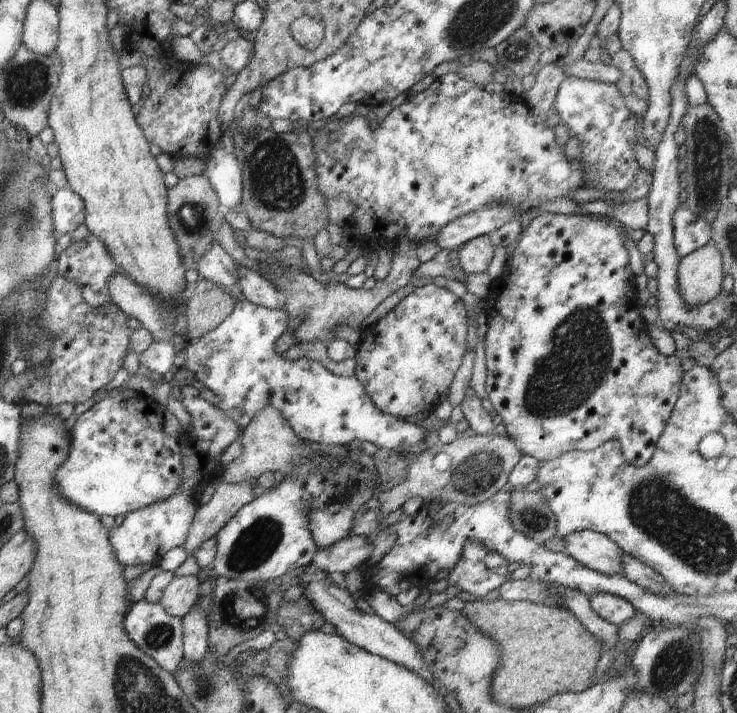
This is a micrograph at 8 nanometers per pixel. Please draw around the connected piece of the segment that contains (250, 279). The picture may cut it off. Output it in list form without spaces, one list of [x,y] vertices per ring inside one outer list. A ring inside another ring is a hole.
[[[238,264],[237,285],[244,298],[252,304],[284,310],[285,296],[270,281],[251,268]]]

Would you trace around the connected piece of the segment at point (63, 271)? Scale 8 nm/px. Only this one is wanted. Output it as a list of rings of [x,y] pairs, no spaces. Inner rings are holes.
[[[92,233],[79,242],[70,243],[58,252],[56,270],[65,278],[76,281],[81,286],[84,300],[92,307],[107,307],[111,302],[109,280],[113,274],[122,273],[121,268],[112,260],[105,244]]]

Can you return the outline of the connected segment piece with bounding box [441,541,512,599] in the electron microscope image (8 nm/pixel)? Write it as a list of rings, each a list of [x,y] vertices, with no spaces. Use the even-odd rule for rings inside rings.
[[[467,542],[460,560],[441,586],[454,585],[478,598],[512,579],[508,562],[499,552],[491,551],[480,543]]]

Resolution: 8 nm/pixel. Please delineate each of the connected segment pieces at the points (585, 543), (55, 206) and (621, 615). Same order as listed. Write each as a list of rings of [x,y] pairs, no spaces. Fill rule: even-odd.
[[[584,529],[567,534],[564,539],[563,552],[584,566],[605,575],[624,575],[623,550],[604,533]]]
[[[54,188],[51,219],[57,235],[70,233],[85,222],[85,204],[72,189]]]
[[[596,593],[590,595],[589,603],[592,610],[613,625],[622,624],[636,614],[636,610],[629,600],[615,594]]]

